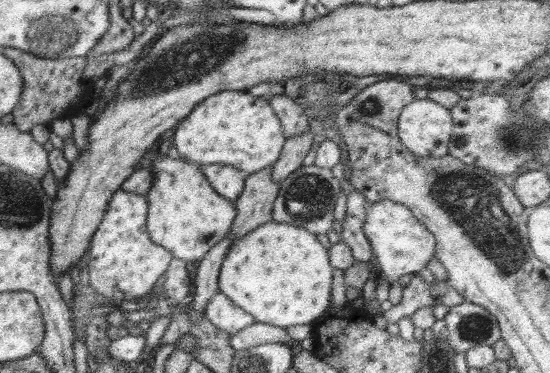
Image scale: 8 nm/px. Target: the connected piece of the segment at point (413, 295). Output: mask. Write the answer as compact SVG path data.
M412 274L408 285L403 287L402 299L382 313L387 322L398 323L402 317L410 317L418 309L433 305L431 289L418 274Z

